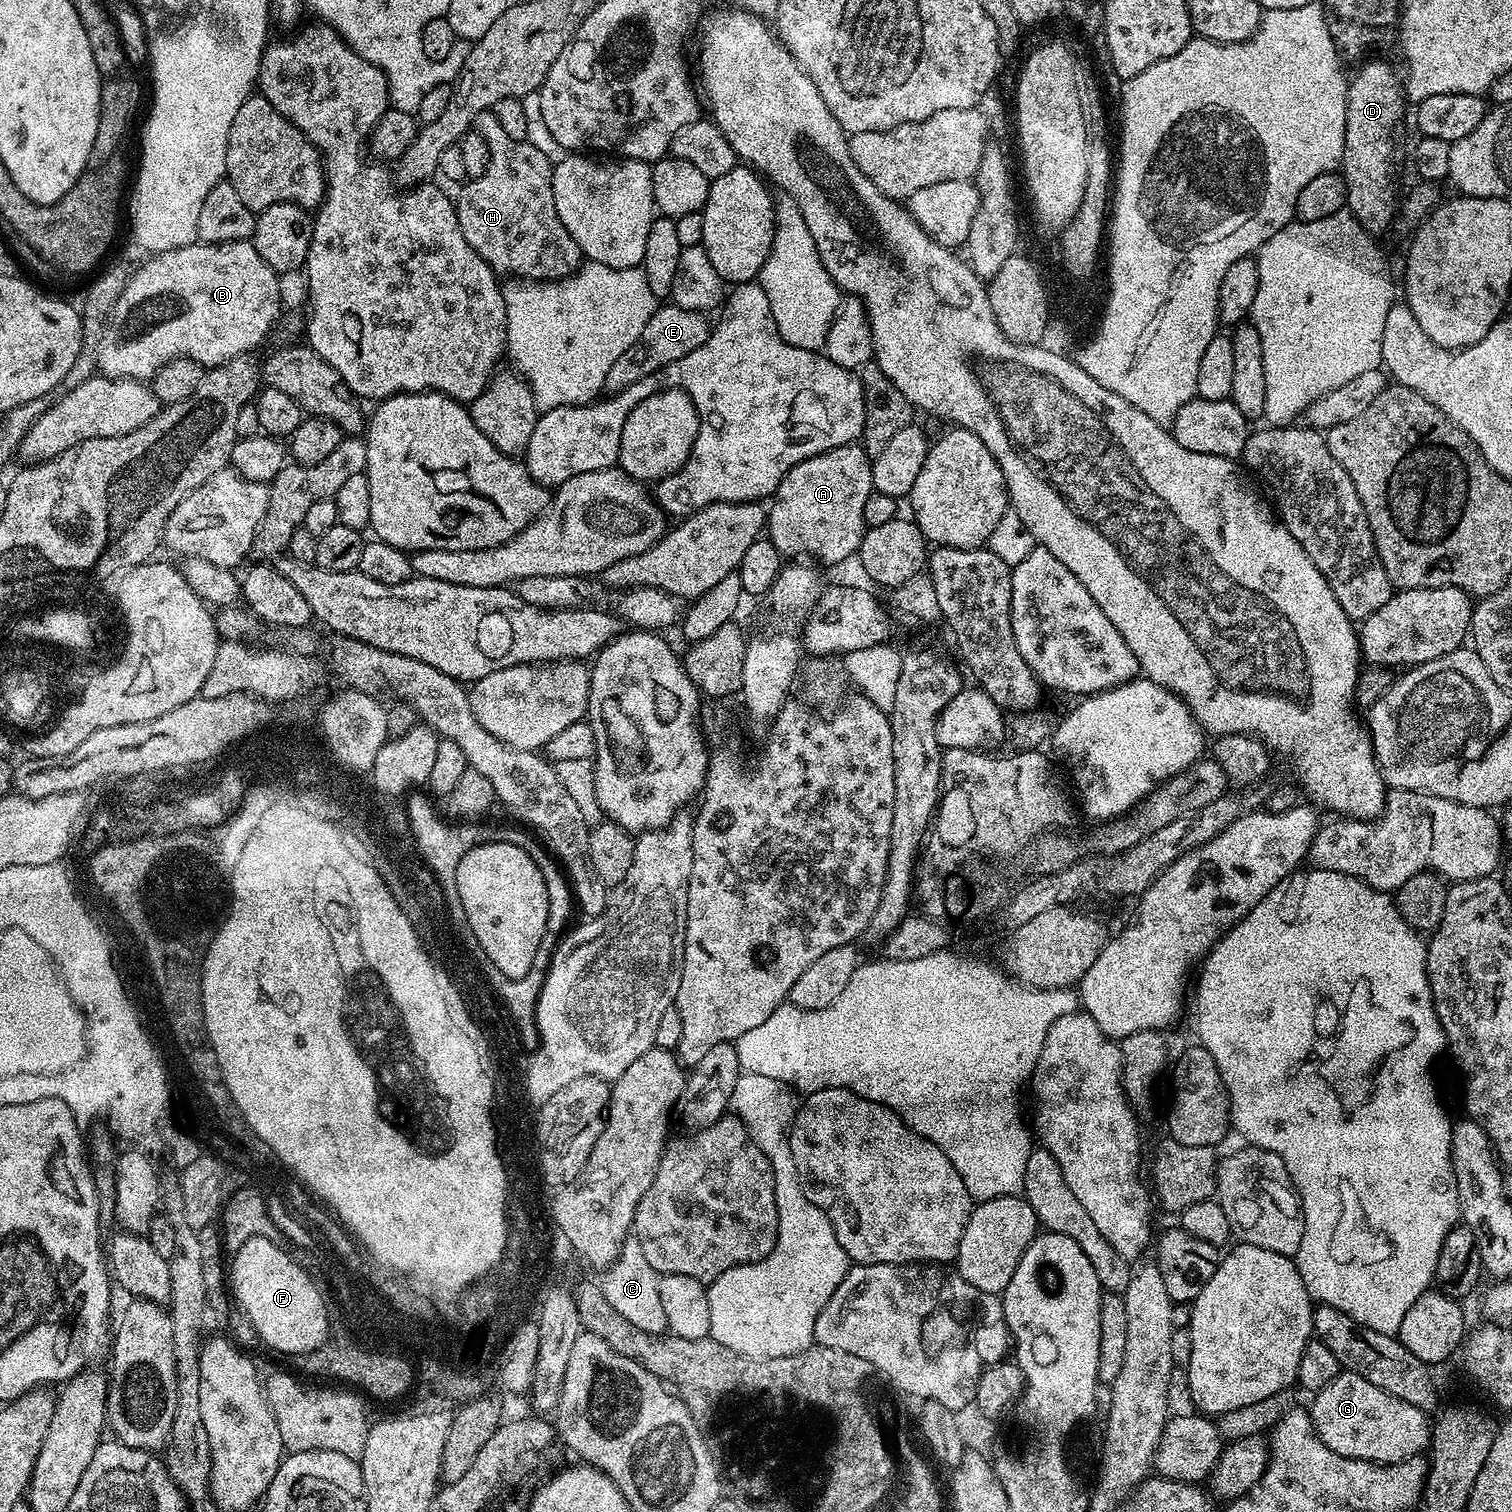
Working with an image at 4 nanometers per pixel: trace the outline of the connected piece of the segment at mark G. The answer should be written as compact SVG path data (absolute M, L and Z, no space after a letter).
M1341 1370L1334 1382L1321 1388L1311 1399L1310 1415L1316 1437L1334 1450L1334 1454L1375 1464L1397 1464L1429 1447L1430 1420L1426 1413L1354 1372Z

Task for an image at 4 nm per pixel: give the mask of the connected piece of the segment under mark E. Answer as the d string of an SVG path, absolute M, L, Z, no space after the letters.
M671 302L665 304L665 308L664 305L657 307L650 322L646 322L642 334L638 334L638 342L622 350L614 366L610 366L610 372L606 374L604 382L605 393L615 394L627 388L632 389L634 382L642 382L642 378L650 378L654 373L670 366L670 362L678 362L678 358L686 358L690 350L696 350L698 346L702 346L702 342L706 342L710 331L710 320L708 324L709 317L705 313L679 308Z

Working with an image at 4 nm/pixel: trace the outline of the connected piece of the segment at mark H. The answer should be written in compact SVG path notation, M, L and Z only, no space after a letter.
M491 110L478 114L474 131L478 134L482 134L482 138L486 138L486 146L490 150L490 162L486 166L486 170L482 170L480 176L471 177L471 179L463 185L465 188L462 189L457 196L454 196L456 227L464 236L464 240L470 242L473 253L479 256L481 261L487 264L489 269L497 274L509 272L509 277L534 281L560 280L563 276L573 275L582 263L582 253L580 247L574 242L574 238L570 238L570 230L566 230L566 226L562 226L562 218L558 218L558 210L554 206L554 186L552 185L553 161L548 160L546 154L542 154L542 150L538 150L533 144L529 144L527 140L515 140L514 138L510 138L510 134L506 134L506 130L502 130L502 125L499 124L498 118L494 118L494 114Z

